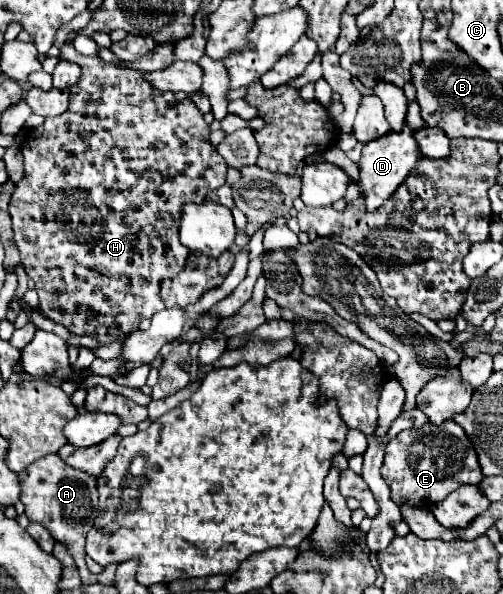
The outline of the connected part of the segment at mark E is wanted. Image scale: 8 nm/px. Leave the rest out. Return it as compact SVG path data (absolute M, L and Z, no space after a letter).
M454 420L444 422L444 426L428 422L422 428L402 430L388 442L386 458L380 472L384 482L392 490L390 498L398 506L408 504L416 508L432 506L444 500L460 484L478 484L482 480L474 446L468 440L466 432Z

